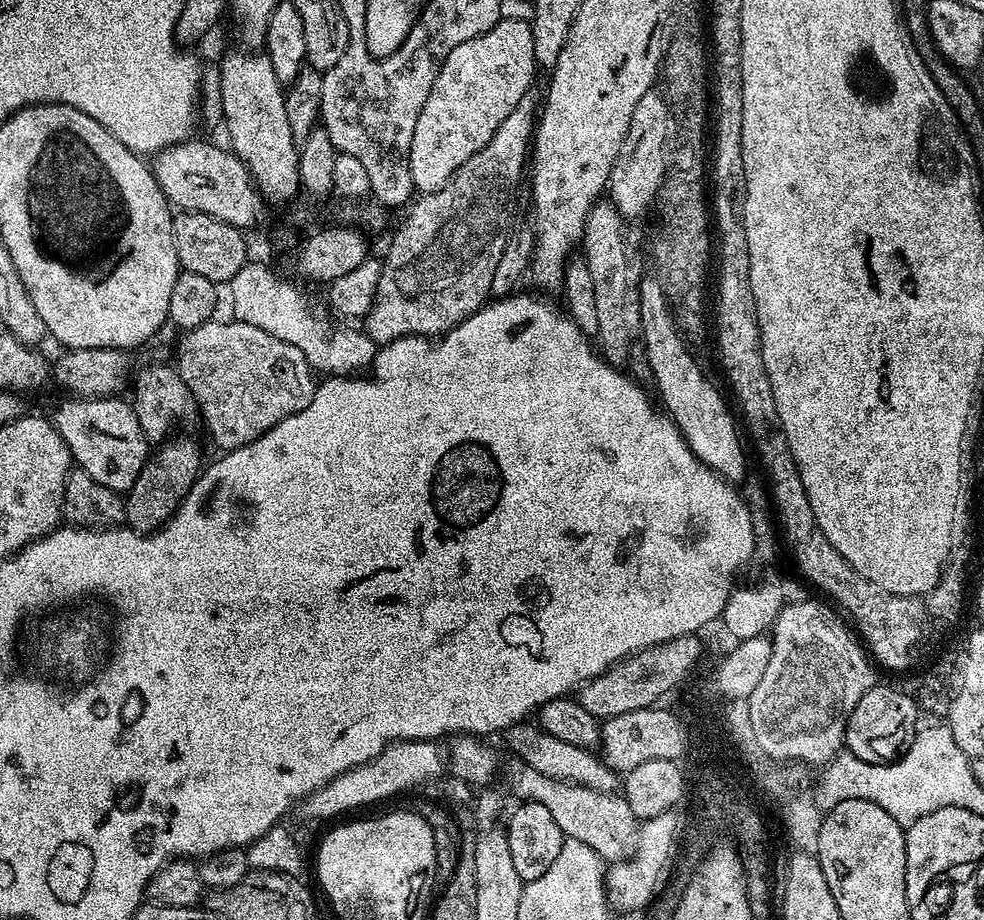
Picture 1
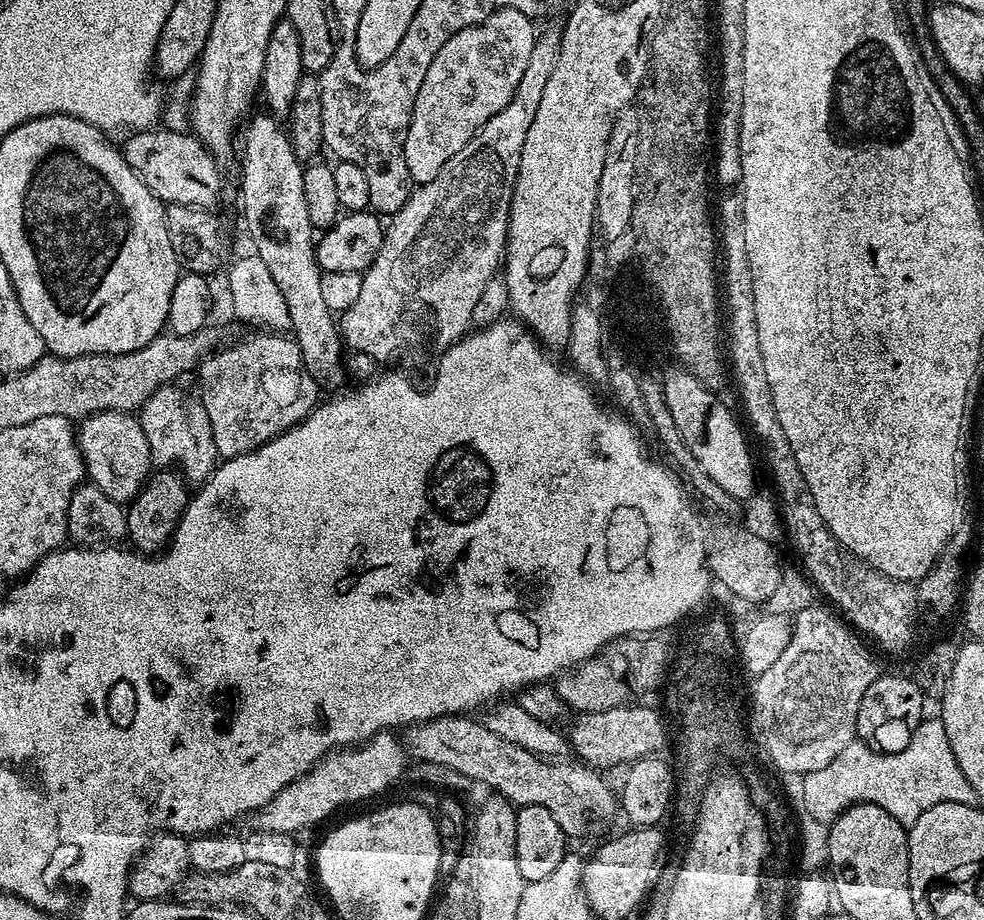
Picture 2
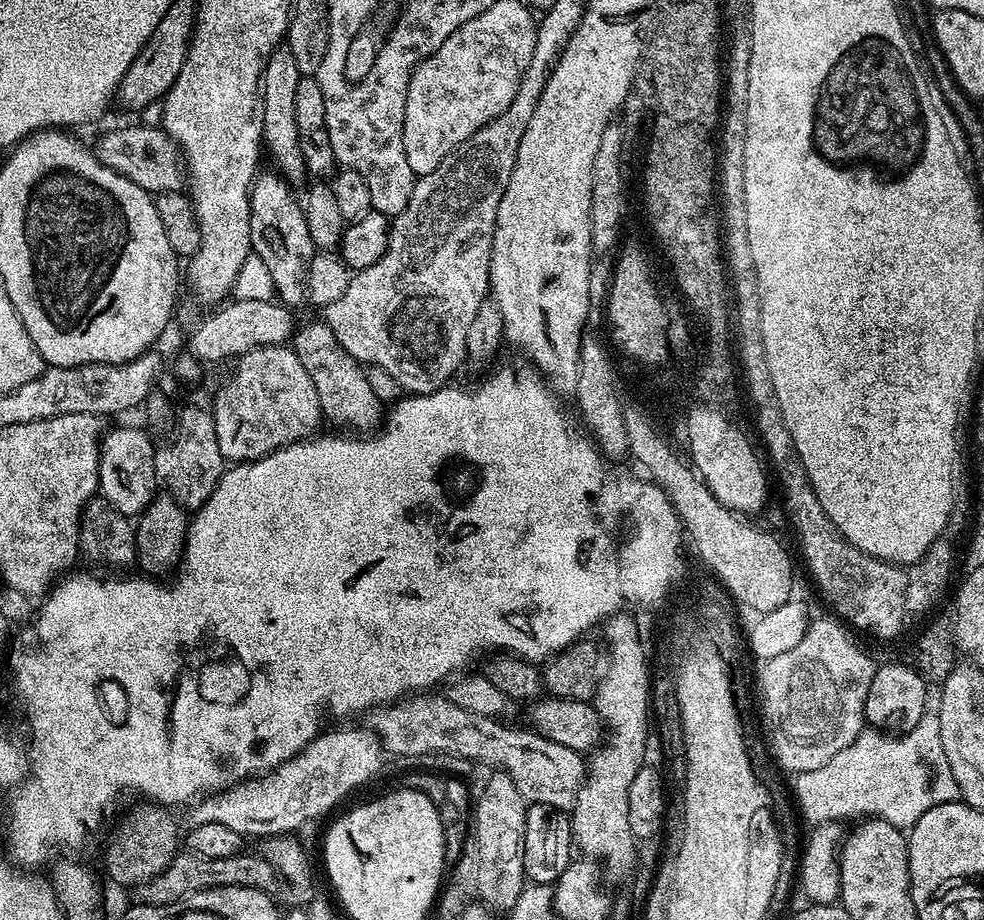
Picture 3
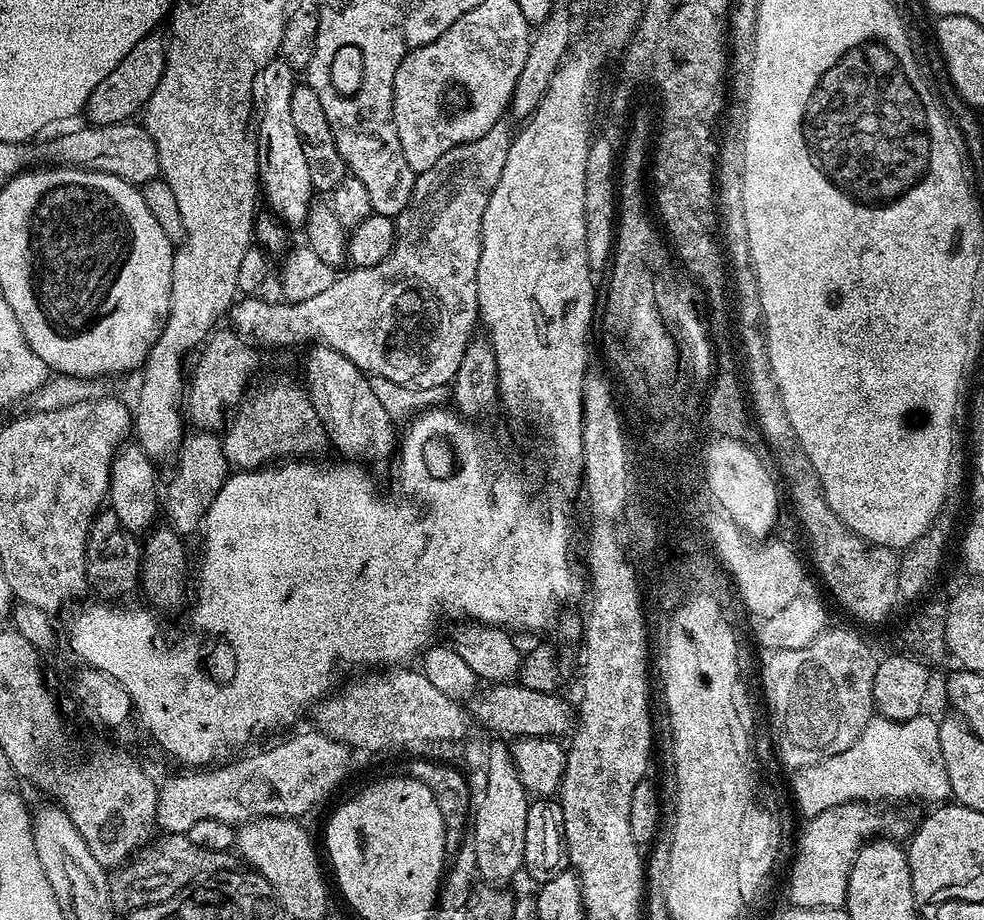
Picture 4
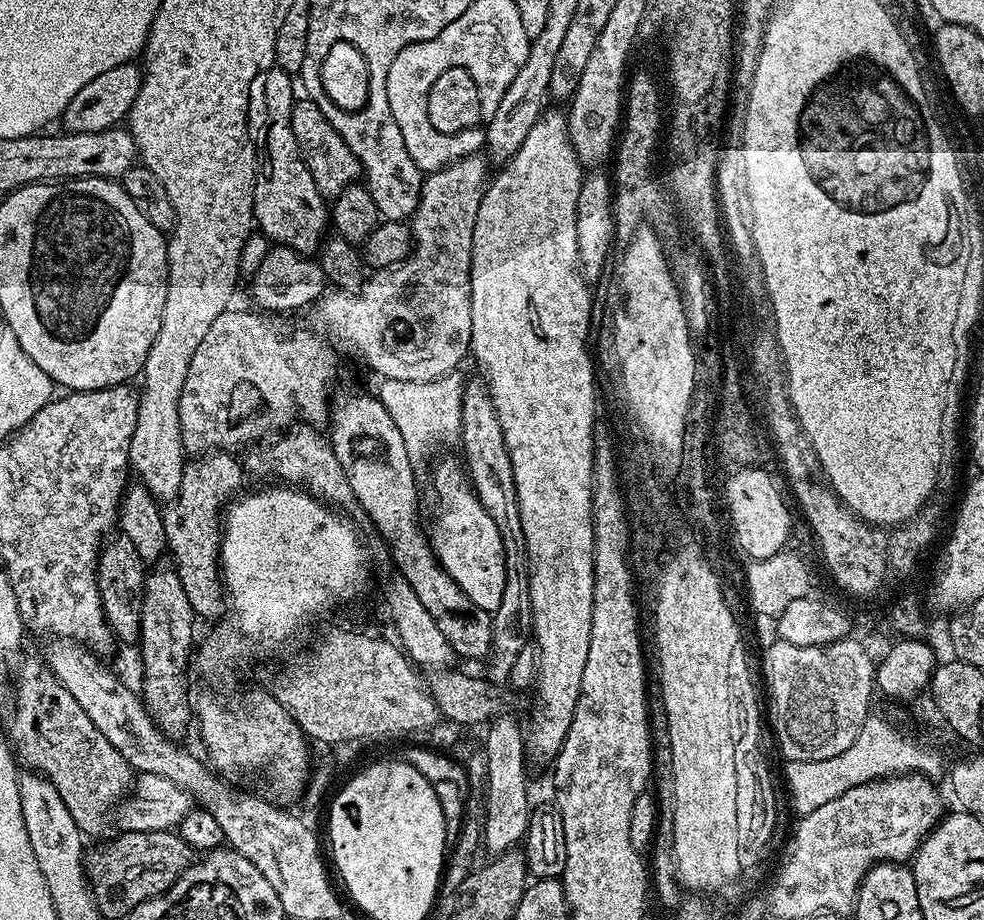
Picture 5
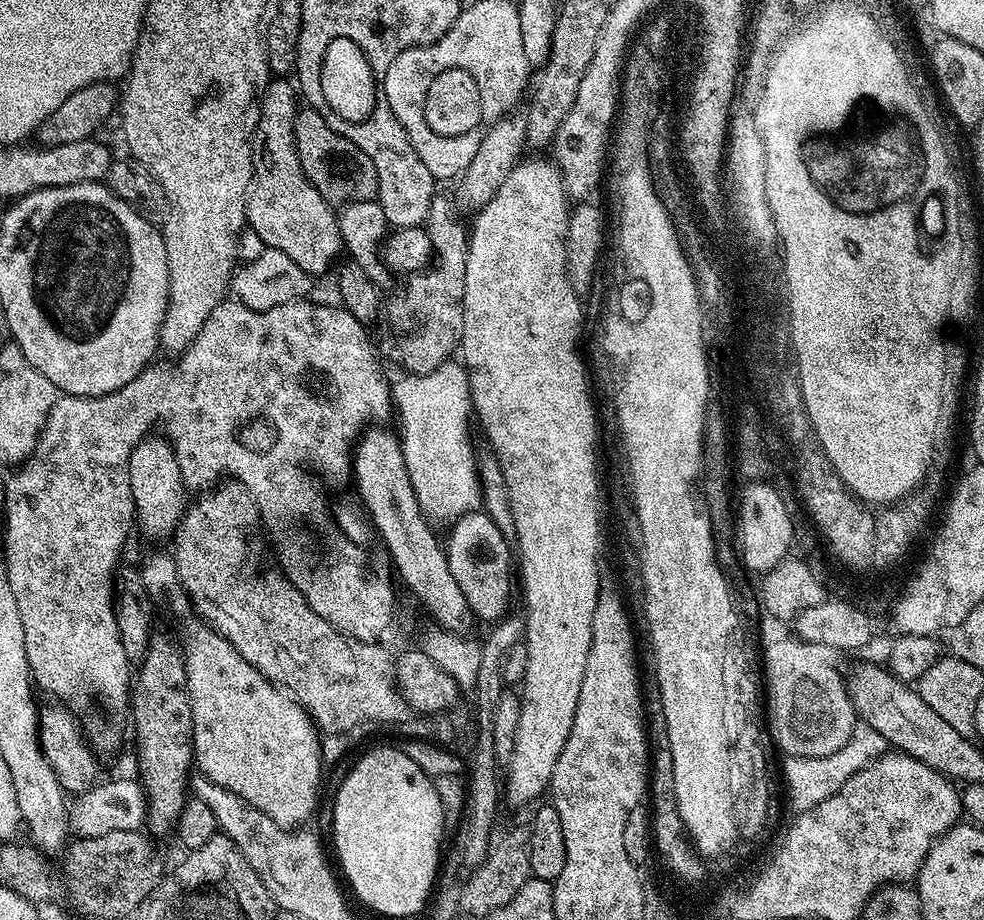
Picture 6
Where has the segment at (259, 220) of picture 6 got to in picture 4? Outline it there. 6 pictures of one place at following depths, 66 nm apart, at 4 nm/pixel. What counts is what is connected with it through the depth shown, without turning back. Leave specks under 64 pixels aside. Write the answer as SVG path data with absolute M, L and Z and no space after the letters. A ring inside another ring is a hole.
M277 58L275 60L270 61L263 70L262 73L262 88L264 84L264 105L259 105L258 108L258 127L255 129L254 135L256 137L256 157L258 158L258 174L260 175L260 179L258 181L259 191L262 193L262 200L268 203L267 211L271 213L271 215L275 216L277 220L280 221L281 224L285 226L293 226L292 224L296 224L296 226L303 225L304 221L307 218L307 210L308 205L314 199L314 189L312 187L312 183L310 182L310 169L306 166L306 157L304 157L304 153L302 151L302 142L298 142L298 130L294 130L294 121L292 119L292 115L290 115L290 94L294 94L294 90L296 89L296 85L298 83L297 73L286 63L282 58Z

